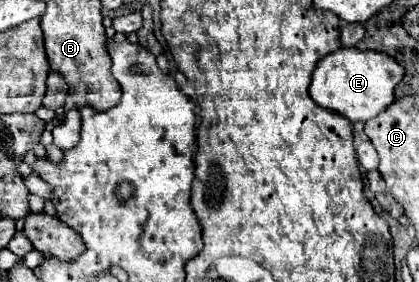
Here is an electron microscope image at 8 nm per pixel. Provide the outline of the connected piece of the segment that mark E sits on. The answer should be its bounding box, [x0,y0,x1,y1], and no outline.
[309,48,403,122]

